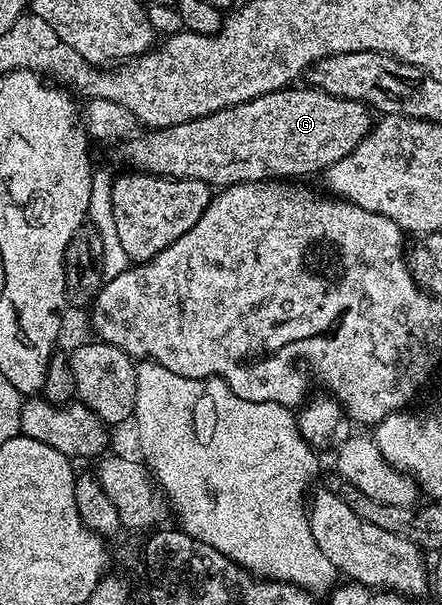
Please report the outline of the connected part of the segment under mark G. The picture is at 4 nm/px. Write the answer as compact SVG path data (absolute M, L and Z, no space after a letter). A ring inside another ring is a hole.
M287 87L277 89L268 95L260 95L256 99L248 99L239 105L233 105L227 109L216 111L207 117L200 119L192 119L188 123L180 123L176 127L164 127L163 129L152 129L143 132L136 137L129 137L117 146L118 157L126 164L125 168L130 171L139 173L154 173L157 177L179 177L180 179L196 179L202 181L205 185L211 187L225 187L227 185L239 185L240 183L248 183L249 181L272 181L275 179L306 179L309 173L321 174L328 167L332 167L332 163L340 163L340 159L344 159L344 155L348 155L348 151L354 148L370 134L372 128L372 110L370 106L365 105L362 101L353 101L352 99L340 99L336 95L328 95L324 91L313 87L301 87L302 89L294 89L298 87Z

